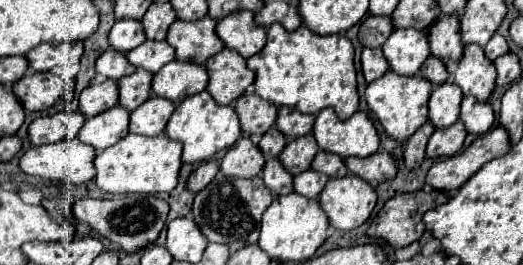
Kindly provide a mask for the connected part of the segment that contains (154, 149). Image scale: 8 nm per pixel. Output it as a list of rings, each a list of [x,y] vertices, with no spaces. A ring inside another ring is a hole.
[[[128,134],[118,144],[96,154],[96,158],[94,158],[94,168],[96,168],[94,182],[100,190],[110,192],[110,194],[168,192],[178,182],[178,170],[182,166],[180,154],[182,154],[182,144],[166,138],[166,134],[160,134],[154,138]]]

